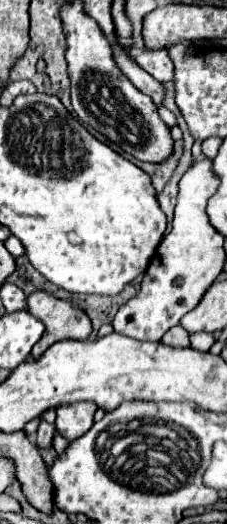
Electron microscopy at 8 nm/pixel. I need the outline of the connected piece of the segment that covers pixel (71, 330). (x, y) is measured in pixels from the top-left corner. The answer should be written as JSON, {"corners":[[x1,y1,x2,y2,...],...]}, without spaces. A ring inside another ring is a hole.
{"corners":[[36,291,28,297,28,311,46,325,42,339,32,349,34,359,42,357,42,353,58,341,88,339,92,333,92,321,82,309,56,299,46,291]]}

